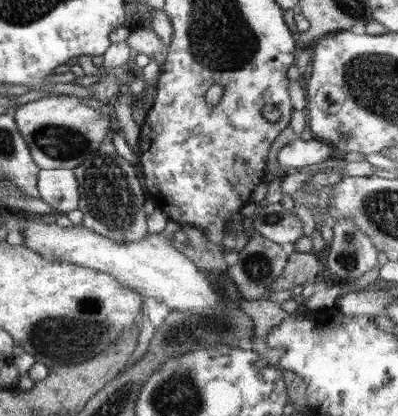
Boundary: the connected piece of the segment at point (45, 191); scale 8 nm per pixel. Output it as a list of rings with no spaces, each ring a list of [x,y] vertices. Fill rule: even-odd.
[[[72,169],[40,170],[37,187],[40,199],[56,209],[57,214],[79,209],[80,185]]]

